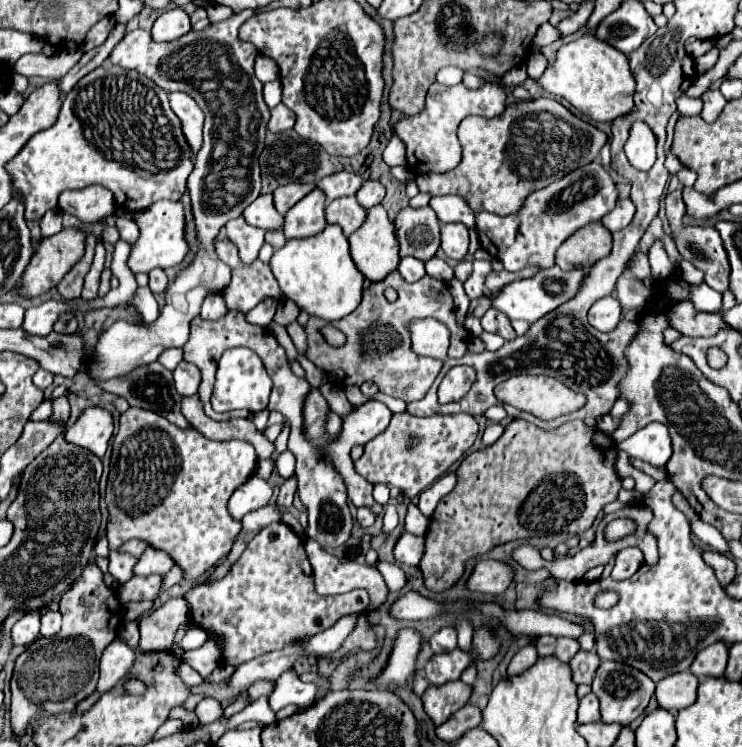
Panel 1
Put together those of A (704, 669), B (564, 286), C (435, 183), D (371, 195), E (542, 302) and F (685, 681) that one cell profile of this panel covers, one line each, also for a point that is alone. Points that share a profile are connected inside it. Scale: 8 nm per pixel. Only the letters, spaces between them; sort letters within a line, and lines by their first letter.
A
B E
C
D
F

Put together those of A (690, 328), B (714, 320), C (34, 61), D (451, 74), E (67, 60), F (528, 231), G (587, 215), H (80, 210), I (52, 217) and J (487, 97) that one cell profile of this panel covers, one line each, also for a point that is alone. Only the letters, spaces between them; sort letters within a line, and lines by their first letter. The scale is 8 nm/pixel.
A B
C E
D
F G
H
I
J

